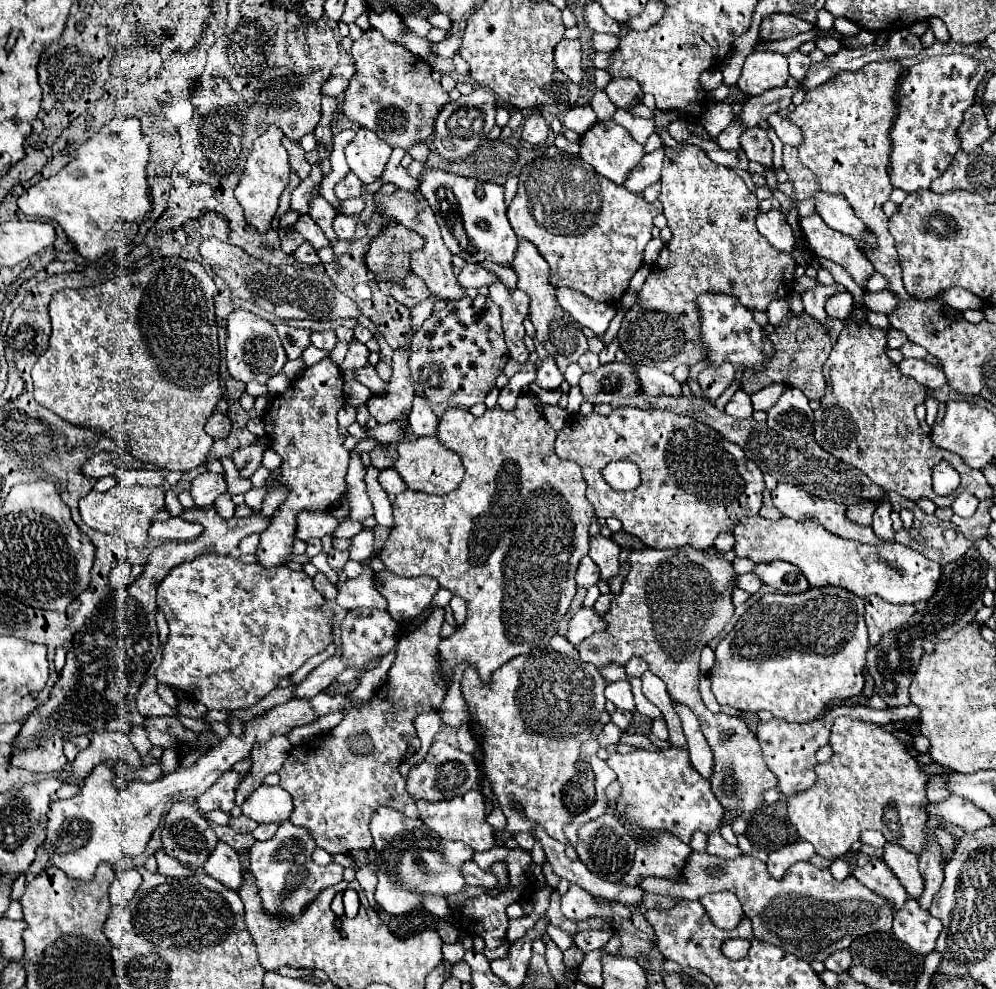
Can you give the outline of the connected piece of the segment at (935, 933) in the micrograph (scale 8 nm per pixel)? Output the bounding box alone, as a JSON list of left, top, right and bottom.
[893,899,941,955]

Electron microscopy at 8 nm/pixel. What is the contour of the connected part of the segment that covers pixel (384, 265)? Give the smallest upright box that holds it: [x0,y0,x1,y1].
[367,223,423,281]

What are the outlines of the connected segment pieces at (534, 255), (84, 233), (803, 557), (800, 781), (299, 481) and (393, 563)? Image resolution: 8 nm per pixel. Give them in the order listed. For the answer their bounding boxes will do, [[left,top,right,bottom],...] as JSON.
[[511,241,587,371],[19,117,151,261],[733,517,941,603],[757,705,920,795],[257,359,349,569],[379,395,595,685]]

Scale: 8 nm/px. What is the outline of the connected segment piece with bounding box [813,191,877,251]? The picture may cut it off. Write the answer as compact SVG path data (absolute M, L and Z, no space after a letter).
M815 193L815 205L817 205L817 213L821 215L821 219L835 231L851 237L855 241L855 245L865 251L865 249L875 249L877 247L877 239L875 235L867 229L867 225L853 213L851 205L847 203L847 199L843 195L831 195L831 193Z

